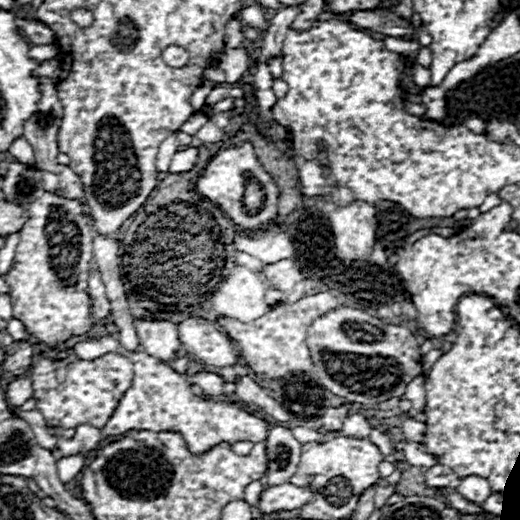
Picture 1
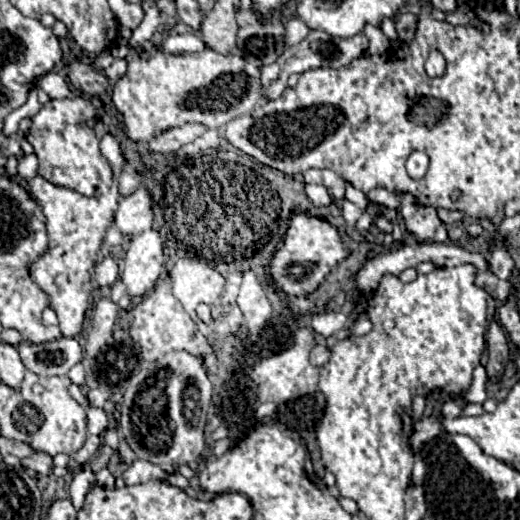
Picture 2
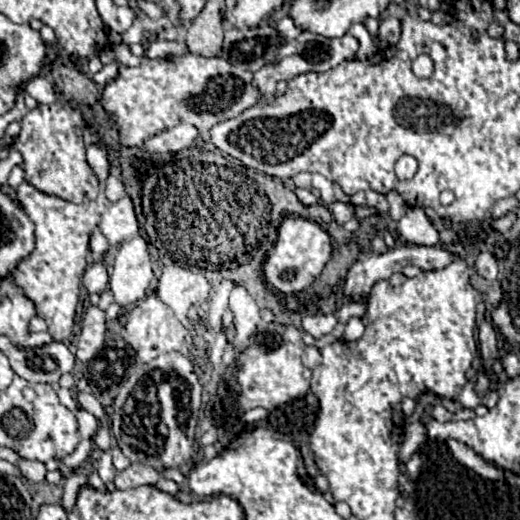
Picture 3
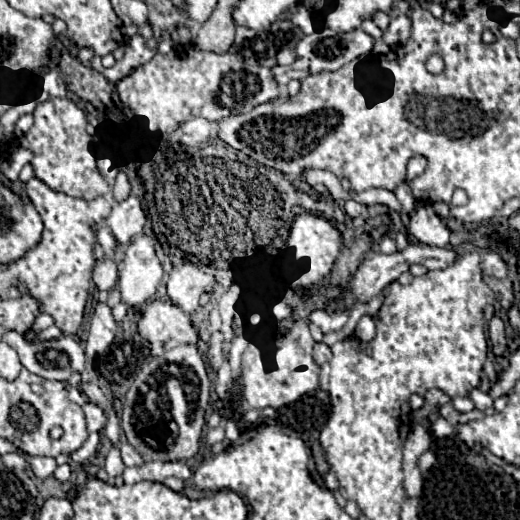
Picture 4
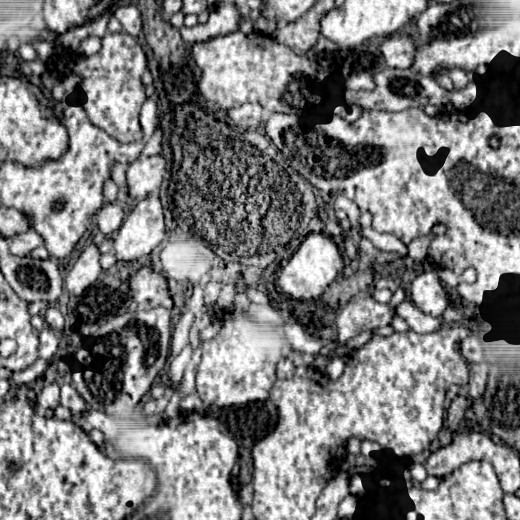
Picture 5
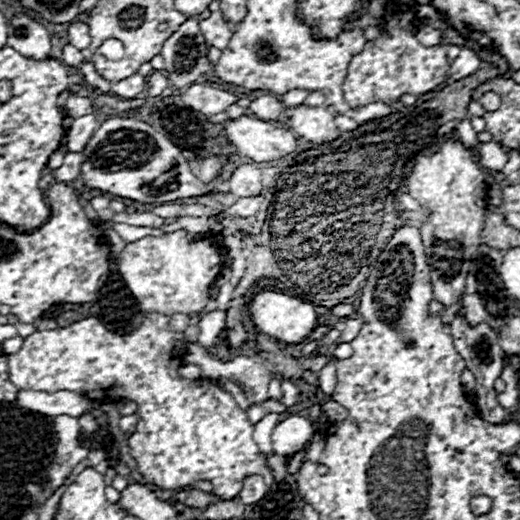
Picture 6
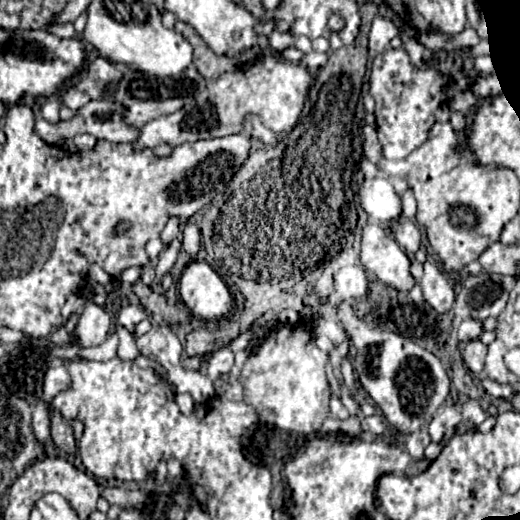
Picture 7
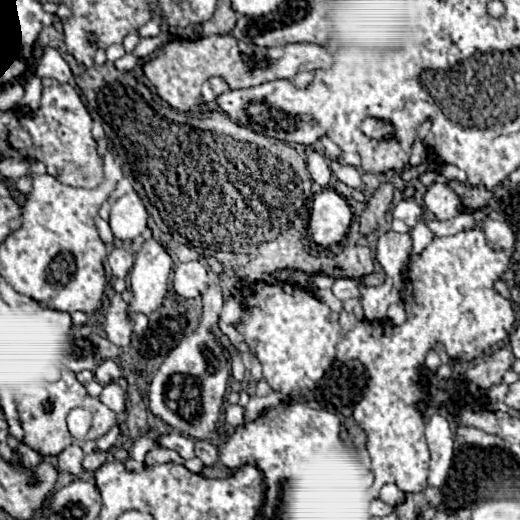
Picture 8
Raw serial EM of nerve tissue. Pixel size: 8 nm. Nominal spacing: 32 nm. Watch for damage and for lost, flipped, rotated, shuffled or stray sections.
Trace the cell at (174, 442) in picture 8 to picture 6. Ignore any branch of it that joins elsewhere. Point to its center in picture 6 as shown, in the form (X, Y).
(82, 128)

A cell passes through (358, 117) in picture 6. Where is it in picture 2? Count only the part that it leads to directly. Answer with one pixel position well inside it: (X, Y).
(76, 225)

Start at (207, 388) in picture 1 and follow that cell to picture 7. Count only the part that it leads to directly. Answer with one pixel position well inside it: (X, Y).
(408, 236)

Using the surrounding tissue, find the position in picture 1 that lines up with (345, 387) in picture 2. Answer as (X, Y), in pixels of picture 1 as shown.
(377, 176)

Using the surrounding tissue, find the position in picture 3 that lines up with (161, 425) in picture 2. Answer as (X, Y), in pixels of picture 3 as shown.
(152, 429)

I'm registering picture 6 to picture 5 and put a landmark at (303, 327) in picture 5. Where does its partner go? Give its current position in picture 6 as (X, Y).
(222, 326)

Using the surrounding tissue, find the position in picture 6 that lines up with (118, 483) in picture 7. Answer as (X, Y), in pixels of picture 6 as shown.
(134, 463)

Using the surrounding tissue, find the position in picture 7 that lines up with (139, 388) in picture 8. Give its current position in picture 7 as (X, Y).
(449, 358)

